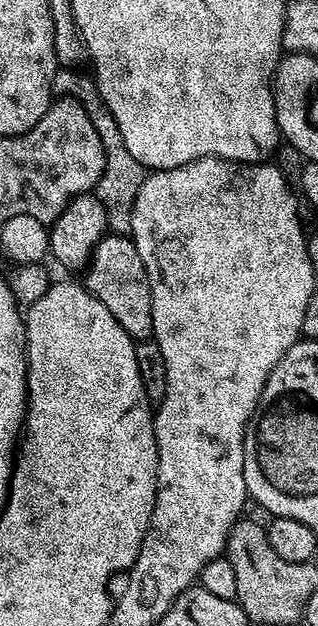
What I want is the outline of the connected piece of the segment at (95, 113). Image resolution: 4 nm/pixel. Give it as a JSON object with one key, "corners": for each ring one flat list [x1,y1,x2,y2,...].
{"corners":[[59,67,56,70,52,88,56,92,72,99,78,99,79,104,87,115,91,117,93,129,97,131,101,139,105,153,105,169,101,173,101,181,97,188,99,200,103,202,103,208,107,210,107,218,112,224,130,220,133,201,141,189,141,185,147,180,148,168,141,165,141,161,134,159,125,149,125,141,121,141,121,133,116,129,111,116,107,114,107,107,101,101,99,90,95,87,95,80,90,74,82,75,82,70,74,67]]}

